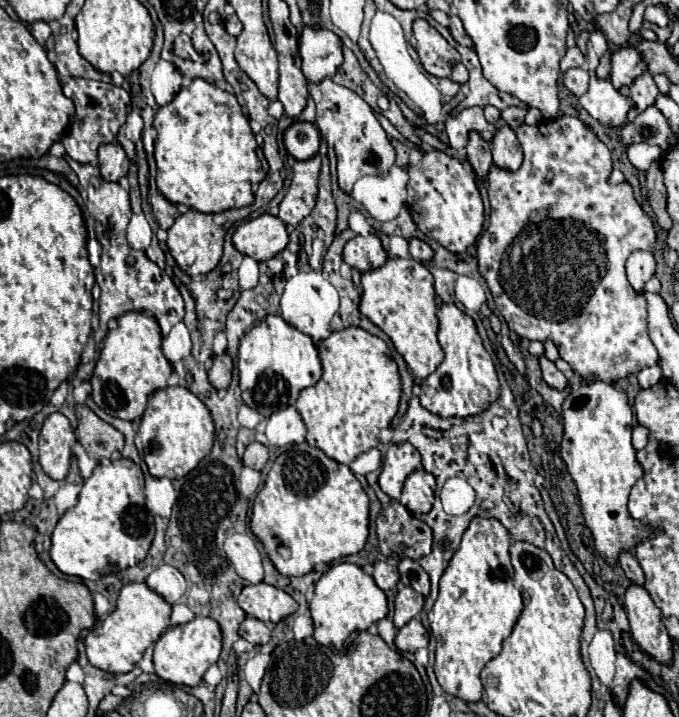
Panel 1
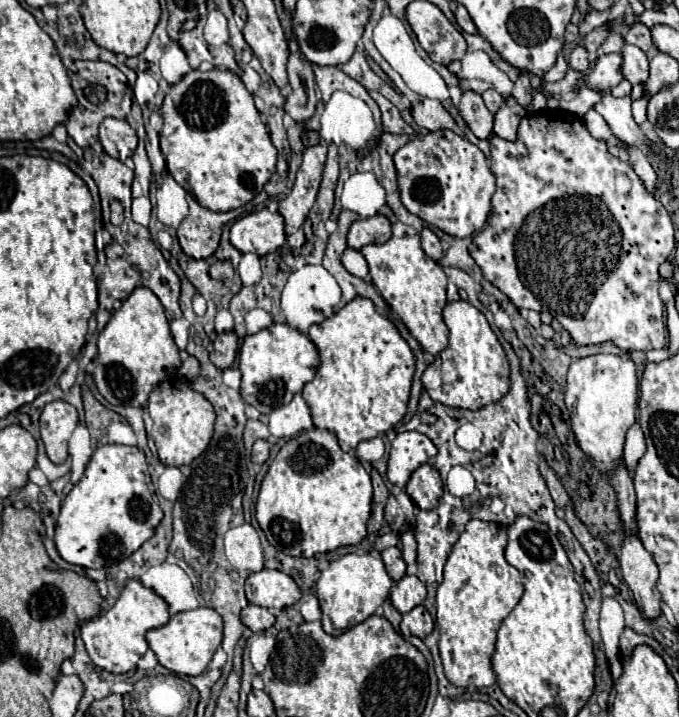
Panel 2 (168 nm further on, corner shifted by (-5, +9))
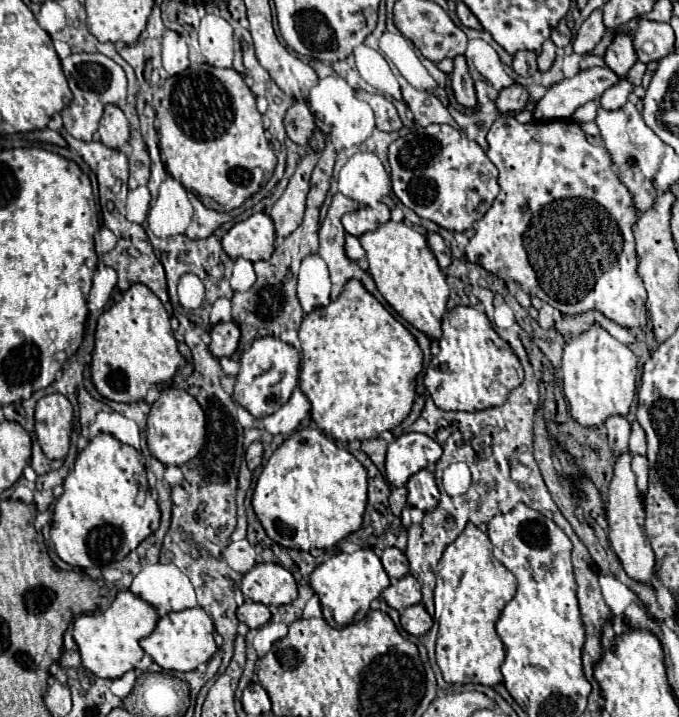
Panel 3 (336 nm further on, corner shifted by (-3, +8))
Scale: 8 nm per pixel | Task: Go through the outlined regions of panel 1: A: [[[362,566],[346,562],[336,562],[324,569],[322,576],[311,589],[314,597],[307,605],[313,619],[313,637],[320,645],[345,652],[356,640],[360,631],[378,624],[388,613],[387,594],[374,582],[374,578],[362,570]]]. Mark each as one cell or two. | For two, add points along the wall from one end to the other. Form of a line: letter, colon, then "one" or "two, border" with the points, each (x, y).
A: one

